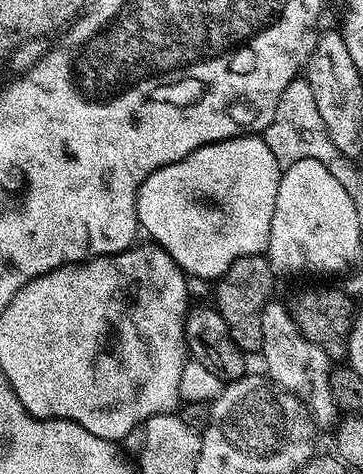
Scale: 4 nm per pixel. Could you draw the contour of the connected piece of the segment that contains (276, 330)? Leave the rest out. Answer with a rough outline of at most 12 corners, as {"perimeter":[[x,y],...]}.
{"perimeter":[[270,300],[262,308],[267,377],[308,407],[338,411],[330,360]]}

